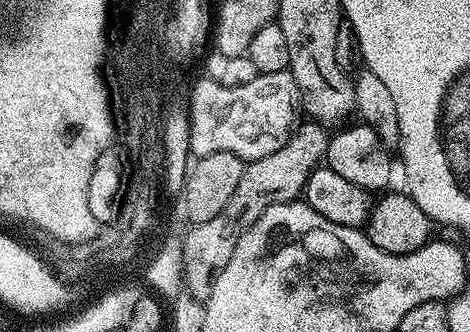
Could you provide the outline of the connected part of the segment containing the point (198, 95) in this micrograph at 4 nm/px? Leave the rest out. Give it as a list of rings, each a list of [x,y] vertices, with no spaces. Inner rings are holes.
[[[290,70],[286,72],[260,72],[253,82],[245,86],[221,86],[221,82],[210,78],[195,80],[190,99],[191,151],[192,157],[208,156],[218,152],[232,152],[245,162],[260,160],[273,150],[281,150],[285,142],[296,131],[301,116],[301,97],[299,87]]]

